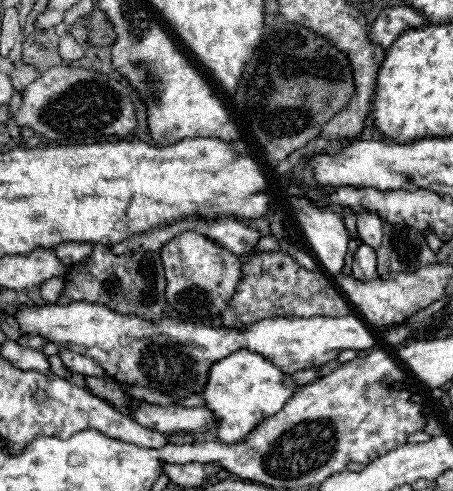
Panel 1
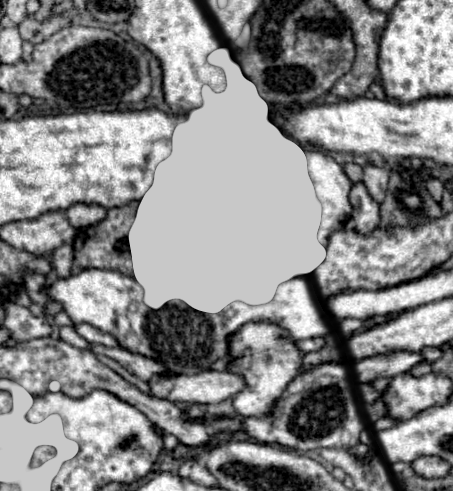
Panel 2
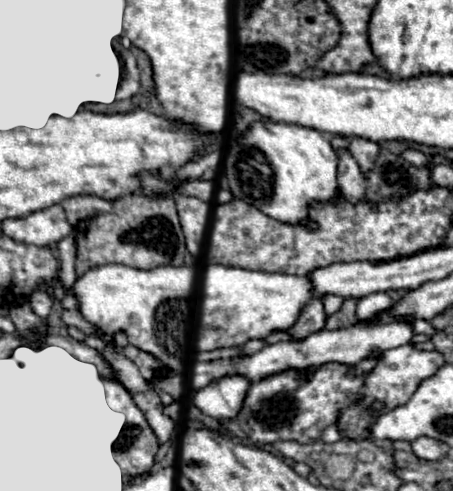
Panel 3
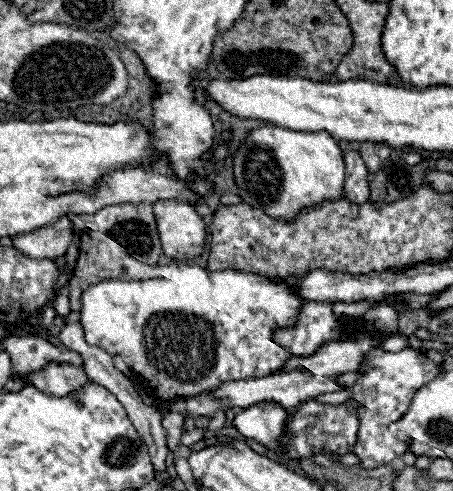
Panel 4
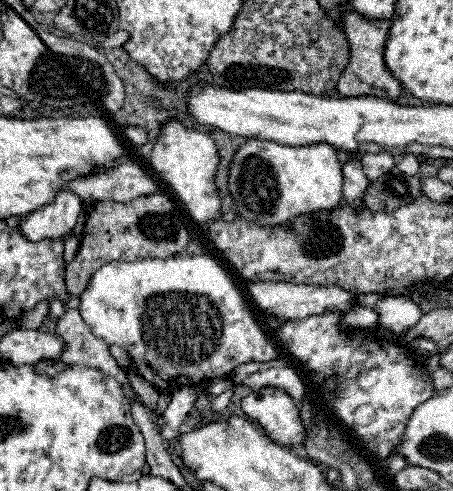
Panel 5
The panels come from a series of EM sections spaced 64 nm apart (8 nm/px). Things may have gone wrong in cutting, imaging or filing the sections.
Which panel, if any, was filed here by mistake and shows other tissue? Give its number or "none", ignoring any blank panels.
none

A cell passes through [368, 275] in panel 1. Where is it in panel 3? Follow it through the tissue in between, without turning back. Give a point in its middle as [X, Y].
[352, 183]

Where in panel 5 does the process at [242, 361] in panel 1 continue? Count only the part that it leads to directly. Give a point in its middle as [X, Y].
[278, 413]

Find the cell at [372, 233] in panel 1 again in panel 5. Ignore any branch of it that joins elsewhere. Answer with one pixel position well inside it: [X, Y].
[375, 166]

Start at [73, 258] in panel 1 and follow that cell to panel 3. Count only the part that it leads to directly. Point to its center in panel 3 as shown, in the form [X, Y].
[84, 207]

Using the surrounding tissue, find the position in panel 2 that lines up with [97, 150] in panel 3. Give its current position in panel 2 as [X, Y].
[106, 154]

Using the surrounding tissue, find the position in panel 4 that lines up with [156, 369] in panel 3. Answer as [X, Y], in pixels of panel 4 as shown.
[151, 384]

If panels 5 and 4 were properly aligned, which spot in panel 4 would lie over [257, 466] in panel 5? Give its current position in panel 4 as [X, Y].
[257, 483]

